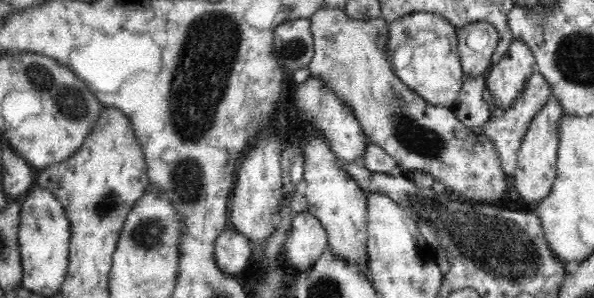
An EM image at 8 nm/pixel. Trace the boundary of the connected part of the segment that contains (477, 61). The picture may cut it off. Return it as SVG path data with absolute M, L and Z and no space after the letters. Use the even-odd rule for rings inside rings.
M473 22L458 30L458 48L460 51L460 60L463 73L466 78L476 78L487 75L492 63L493 51L499 43L499 32L492 23ZM485 29L489 34L487 45L479 51L471 49L465 44L467 35L471 35L473 31L481 31Z

